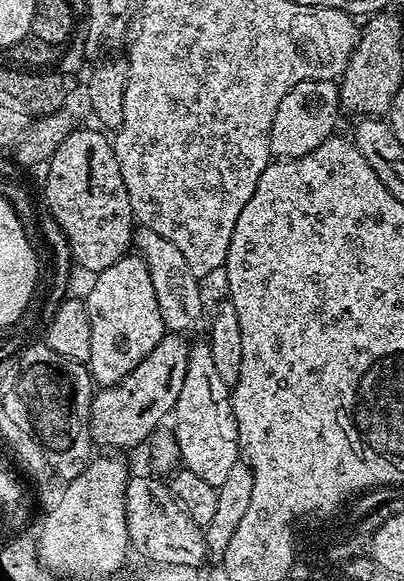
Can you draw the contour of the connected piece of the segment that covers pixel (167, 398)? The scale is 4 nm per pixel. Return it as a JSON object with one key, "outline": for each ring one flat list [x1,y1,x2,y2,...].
{"outline":[[165,332,164,338,122,379,117,385,103,386,93,396,92,406,90,407,90,431,92,432,93,442,97,446,105,445,108,451,124,451,120,449,132,449,135,445,143,446,151,438,157,429,165,424,164,416,171,414,178,403,178,394,182,392,182,383,186,379,186,363,188,362,189,342,184,342,185,338,178,333]]}

